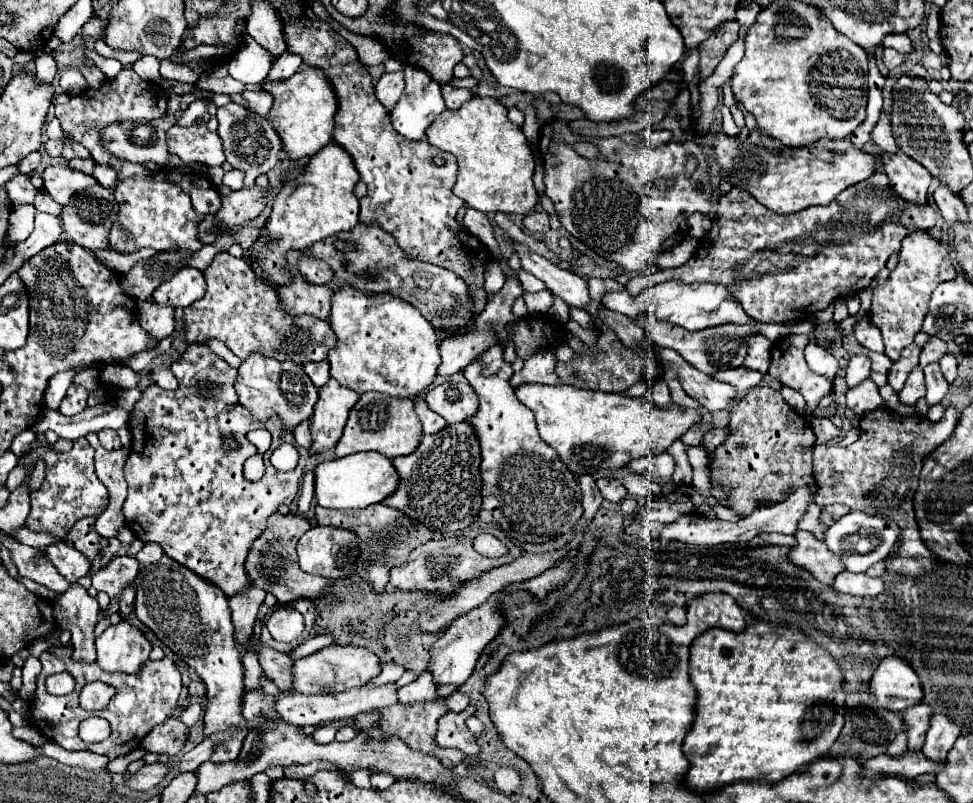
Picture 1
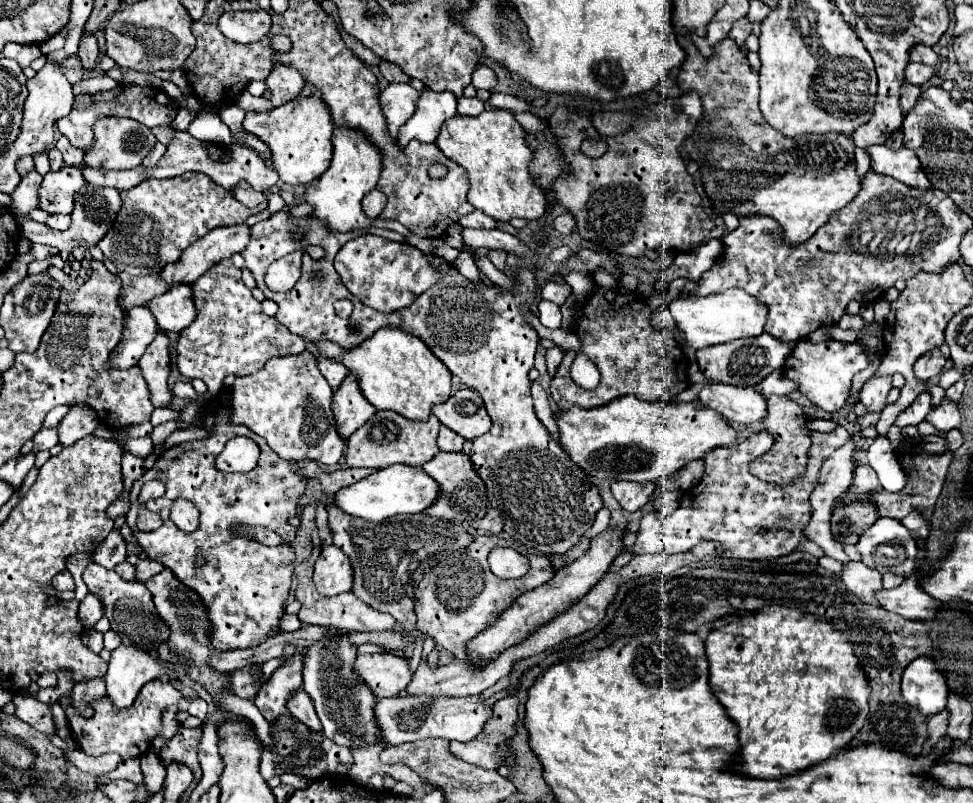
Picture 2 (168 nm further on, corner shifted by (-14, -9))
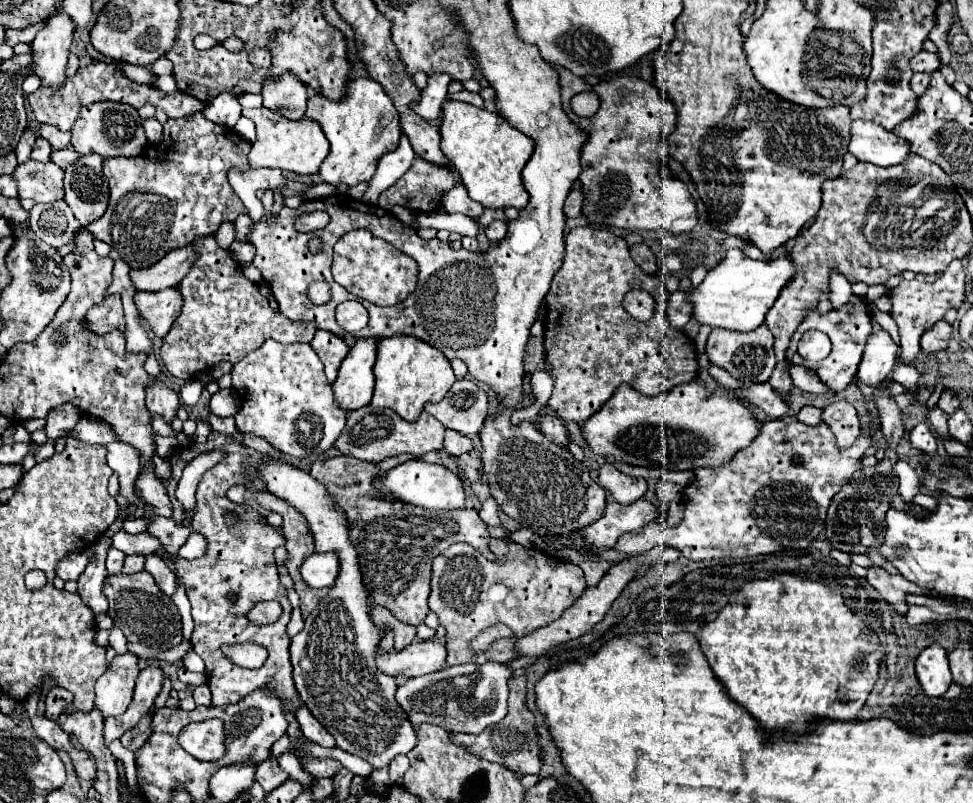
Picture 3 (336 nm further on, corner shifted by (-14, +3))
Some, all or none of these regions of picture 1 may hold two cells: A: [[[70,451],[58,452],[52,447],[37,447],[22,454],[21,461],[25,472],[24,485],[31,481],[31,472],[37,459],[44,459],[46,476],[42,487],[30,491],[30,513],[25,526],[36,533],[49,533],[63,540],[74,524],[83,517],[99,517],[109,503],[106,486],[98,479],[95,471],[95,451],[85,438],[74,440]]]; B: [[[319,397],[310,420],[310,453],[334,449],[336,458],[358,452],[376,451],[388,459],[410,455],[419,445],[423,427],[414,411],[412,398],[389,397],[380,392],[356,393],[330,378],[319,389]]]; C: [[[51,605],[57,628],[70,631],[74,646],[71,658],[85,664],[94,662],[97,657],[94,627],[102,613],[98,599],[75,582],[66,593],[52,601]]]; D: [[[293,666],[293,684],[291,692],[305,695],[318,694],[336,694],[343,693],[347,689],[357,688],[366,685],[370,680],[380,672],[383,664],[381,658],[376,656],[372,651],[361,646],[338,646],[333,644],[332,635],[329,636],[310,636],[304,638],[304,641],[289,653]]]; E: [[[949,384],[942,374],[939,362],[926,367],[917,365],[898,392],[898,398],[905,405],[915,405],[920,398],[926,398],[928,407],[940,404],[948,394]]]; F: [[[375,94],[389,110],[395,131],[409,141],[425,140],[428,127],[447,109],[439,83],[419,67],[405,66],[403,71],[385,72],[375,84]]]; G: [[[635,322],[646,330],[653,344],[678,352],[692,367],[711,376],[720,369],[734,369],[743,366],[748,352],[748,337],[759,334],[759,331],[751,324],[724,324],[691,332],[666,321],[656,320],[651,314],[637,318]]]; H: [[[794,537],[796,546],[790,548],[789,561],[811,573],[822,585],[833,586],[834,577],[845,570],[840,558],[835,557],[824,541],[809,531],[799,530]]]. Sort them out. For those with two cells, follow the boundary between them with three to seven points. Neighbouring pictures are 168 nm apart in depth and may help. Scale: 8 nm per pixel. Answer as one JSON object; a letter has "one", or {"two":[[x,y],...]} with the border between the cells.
{"A":"one","B":{"two":[[360,394],[349,410],[343,427],[343,433],[337,440],[334,448]]},"C":"one","D":{"two":[[332,644],[330,643],[319,650],[297,658],[293,662]]},"E":{"two":[[923,367],[922,375],[925,397]]},"F":{"two":[[403,71],[404,88],[390,110]]},"G":"one","H":"one"}

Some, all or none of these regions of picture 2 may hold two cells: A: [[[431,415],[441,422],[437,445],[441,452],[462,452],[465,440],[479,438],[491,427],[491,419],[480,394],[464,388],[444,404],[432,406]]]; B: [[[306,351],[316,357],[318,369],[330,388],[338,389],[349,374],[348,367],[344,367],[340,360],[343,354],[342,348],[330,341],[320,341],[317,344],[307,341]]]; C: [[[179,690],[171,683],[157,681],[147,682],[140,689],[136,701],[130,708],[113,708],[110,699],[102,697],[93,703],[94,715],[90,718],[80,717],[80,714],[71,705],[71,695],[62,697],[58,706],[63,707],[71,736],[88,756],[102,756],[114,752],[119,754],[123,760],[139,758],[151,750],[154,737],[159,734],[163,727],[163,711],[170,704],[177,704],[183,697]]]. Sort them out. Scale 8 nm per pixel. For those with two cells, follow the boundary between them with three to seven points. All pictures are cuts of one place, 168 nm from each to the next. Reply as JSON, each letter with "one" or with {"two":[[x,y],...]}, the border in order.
{"A":{"two":[[441,425],[443,424],[465,439]]},"B":{"two":[[316,344],[325,355],[339,360]]},"C":"one"}

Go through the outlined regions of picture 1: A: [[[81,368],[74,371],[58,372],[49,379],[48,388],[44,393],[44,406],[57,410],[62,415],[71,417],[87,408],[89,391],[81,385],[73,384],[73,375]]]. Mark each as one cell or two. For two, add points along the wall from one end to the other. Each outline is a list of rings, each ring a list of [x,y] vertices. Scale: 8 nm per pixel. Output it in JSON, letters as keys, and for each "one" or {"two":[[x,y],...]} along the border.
{"A":{"two":[[73,384],[65,392],[57,409]]}}

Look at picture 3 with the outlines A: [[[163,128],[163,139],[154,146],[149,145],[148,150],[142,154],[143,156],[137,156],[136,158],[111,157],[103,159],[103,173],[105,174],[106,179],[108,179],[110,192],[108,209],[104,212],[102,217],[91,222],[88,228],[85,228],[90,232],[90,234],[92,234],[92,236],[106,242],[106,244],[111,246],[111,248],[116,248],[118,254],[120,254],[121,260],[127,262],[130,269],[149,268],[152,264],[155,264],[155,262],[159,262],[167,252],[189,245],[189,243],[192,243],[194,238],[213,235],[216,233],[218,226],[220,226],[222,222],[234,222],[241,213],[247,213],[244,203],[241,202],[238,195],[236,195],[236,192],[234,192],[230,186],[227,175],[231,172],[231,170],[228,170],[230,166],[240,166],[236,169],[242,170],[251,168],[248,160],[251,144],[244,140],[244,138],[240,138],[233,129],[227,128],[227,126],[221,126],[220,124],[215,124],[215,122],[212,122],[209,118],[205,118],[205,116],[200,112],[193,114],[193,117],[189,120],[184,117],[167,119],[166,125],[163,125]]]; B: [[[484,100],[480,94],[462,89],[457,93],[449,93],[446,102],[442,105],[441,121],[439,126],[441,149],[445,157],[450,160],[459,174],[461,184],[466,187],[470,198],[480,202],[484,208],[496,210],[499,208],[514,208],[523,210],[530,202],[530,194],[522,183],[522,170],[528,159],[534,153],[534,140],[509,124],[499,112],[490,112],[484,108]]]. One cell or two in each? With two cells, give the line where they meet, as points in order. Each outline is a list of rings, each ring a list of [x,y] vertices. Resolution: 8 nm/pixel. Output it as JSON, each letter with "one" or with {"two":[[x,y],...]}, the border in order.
{"A":"one","B":{"two":[[447,99],[465,101],[478,107],[483,107]]}}

